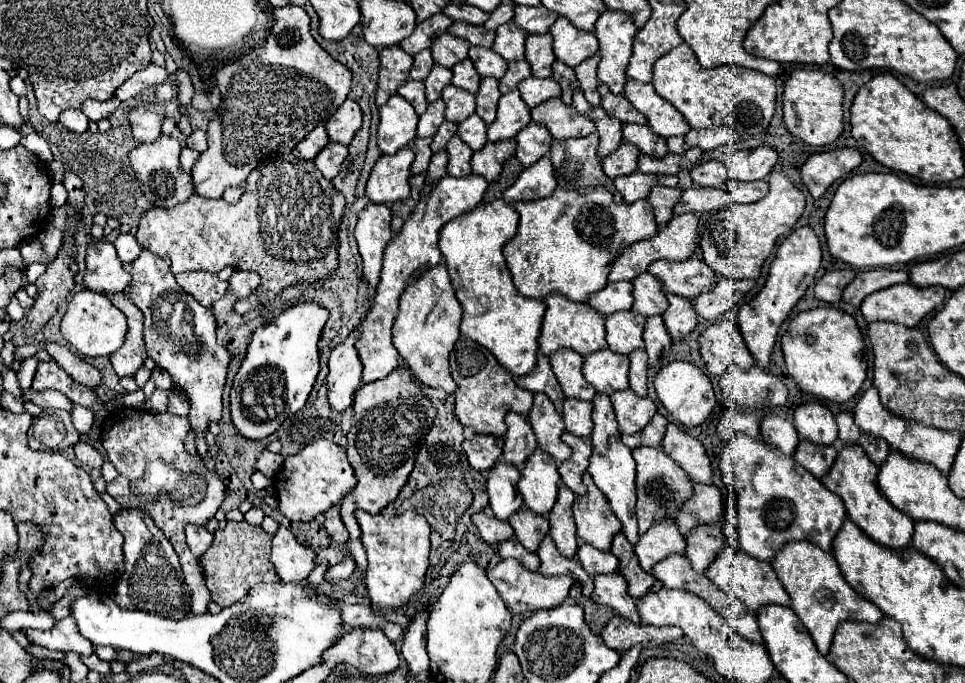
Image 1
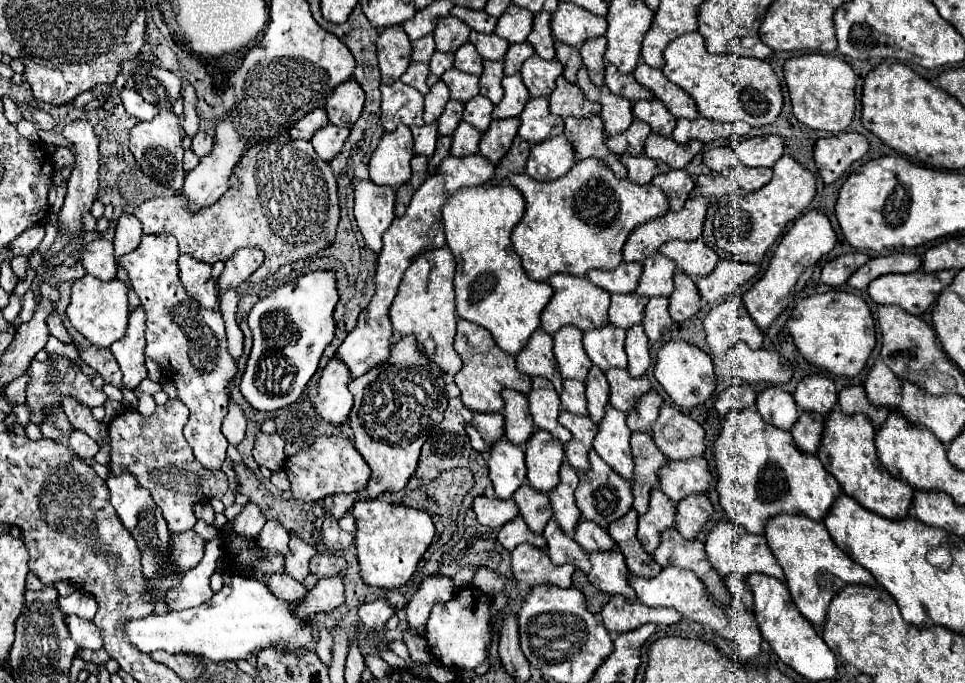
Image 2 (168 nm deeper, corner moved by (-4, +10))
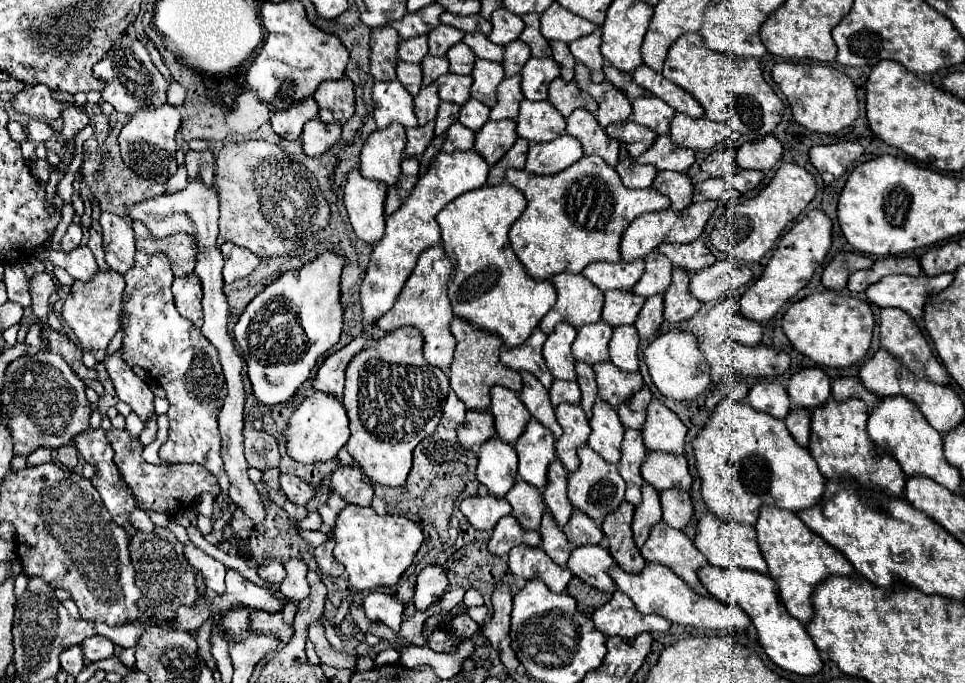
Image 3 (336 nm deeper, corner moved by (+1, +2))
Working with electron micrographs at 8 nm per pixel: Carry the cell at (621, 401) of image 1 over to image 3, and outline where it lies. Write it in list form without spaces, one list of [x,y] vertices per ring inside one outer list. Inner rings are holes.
[[[610,361],[594,365],[594,373],[596,373],[600,397],[604,401],[608,401],[612,407],[618,407],[622,401],[626,401],[628,397],[638,393],[638,389],[642,389],[642,385],[644,385],[642,375],[638,371],[634,371],[634,373],[620,371]]]

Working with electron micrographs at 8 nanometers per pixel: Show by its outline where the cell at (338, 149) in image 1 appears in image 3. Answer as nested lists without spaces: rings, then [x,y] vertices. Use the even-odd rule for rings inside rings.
[[[318,117],[314,121],[306,121],[306,125],[304,125],[302,143],[304,143],[304,153],[308,157],[322,155],[338,139],[340,139],[340,127],[338,125],[326,125]]]

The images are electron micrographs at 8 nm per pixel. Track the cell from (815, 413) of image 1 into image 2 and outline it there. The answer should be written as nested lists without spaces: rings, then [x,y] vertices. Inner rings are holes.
[[[811,375],[805,377],[795,393],[795,403],[803,411],[813,411],[819,415],[829,415],[837,405],[837,389],[833,379],[825,375]]]

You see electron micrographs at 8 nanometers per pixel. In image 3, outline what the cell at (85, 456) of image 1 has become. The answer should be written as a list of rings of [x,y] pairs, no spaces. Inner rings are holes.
[[[66,445],[62,449],[58,449],[58,455],[56,455],[58,463],[62,467],[68,467],[68,469],[74,469],[78,465],[78,449],[74,445]]]

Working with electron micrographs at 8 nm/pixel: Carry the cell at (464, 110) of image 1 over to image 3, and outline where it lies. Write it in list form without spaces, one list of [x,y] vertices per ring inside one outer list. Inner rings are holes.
[[[446,73],[436,79],[436,85],[440,89],[440,99],[464,105],[470,99],[470,87],[472,87],[472,77],[464,75],[454,75]]]

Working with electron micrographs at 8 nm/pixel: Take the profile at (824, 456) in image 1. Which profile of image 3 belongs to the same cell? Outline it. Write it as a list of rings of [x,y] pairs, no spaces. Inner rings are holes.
[[[792,407],[786,417],[786,425],[788,425],[788,431],[792,433],[792,437],[800,445],[808,445],[808,437],[810,437],[810,411],[808,409]]]

